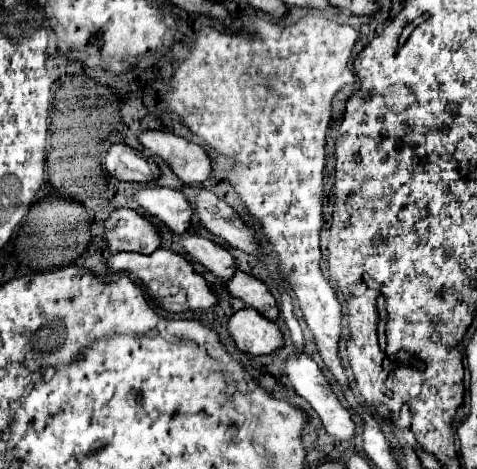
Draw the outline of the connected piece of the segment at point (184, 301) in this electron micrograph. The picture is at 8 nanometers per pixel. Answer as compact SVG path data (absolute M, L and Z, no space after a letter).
M159 248L149 256L137 254L137 252L117 252L109 258L109 268L115 274L119 274L119 272L135 274L141 280L141 284L145 284L145 288L149 290L149 296L161 308L165 308L169 312L201 310L201 308L209 308L209 306L217 304L215 294L207 286L205 278L195 272L193 264L185 256L181 256L173 250L167 250L167 248Z

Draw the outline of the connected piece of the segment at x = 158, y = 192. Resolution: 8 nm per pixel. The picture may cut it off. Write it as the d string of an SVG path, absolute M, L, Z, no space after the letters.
M145 188L137 190L135 198L149 214L165 222L173 232L183 234L189 230L193 206L183 192L173 188Z

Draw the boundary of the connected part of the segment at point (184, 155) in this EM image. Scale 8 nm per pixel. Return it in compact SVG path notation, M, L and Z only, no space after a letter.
M149 130L139 136L141 144L171 164L173 172L185 184L203 184L211 178L213 166L207 150L171 132Z

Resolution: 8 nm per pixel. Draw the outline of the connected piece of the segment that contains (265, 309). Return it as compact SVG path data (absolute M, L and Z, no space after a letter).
M237 272L229 282L229 292L237 298L241 298L247 306L259 310L261 314L265 314L265 318L269 320L277 320L279 318L279 308L277 308L277 302L275 298L271 296L271 292L267 290L267 286L253 278L251 274L245 274L245 272Z

